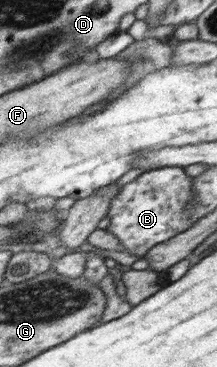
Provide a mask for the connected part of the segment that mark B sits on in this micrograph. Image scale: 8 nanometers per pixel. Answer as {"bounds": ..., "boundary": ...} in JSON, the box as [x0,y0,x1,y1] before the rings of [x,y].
{"bounds":[108,167,198,256],"boundary":[[[162,167],[142,173],[133,181],[121,187],[120,194],[112,201],[109,217],[111,225],[108,232],[114,234],[123,245],[123,250],[136,256],[146,256],[147,252],[157,244],[166,242],[178,236],[183,230],[187,231],[198,220],[191,218],[191,204],[195,203],[195,179],[184,172],[184,167]]]}

